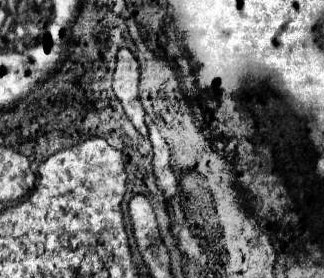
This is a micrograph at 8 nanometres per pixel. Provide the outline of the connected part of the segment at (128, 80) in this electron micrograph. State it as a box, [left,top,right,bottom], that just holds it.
[114,49,148,135]

